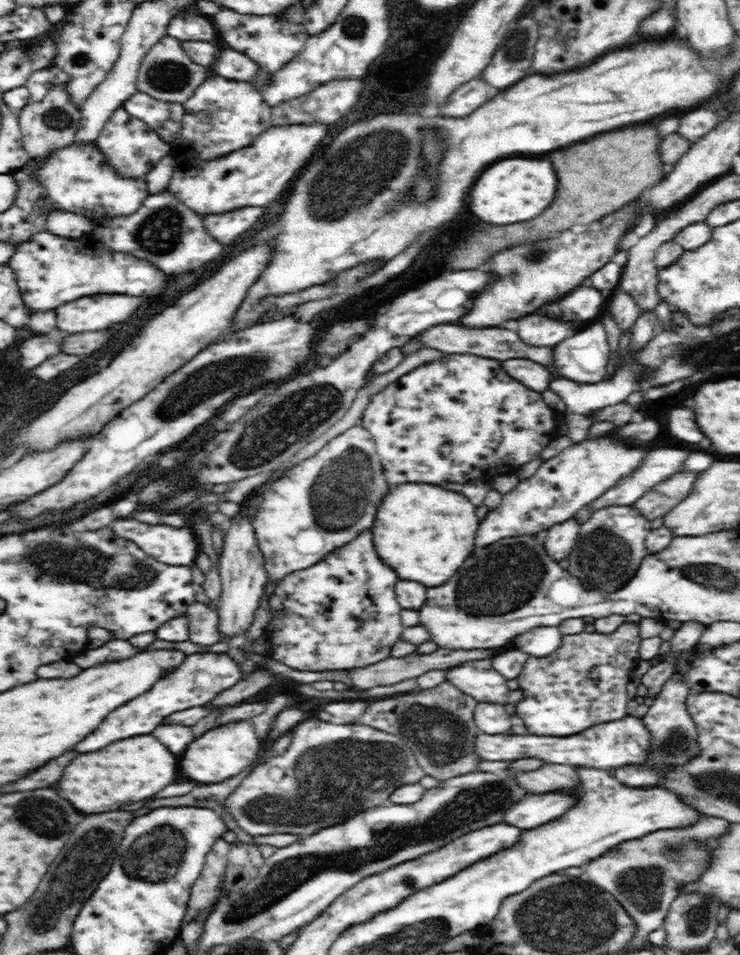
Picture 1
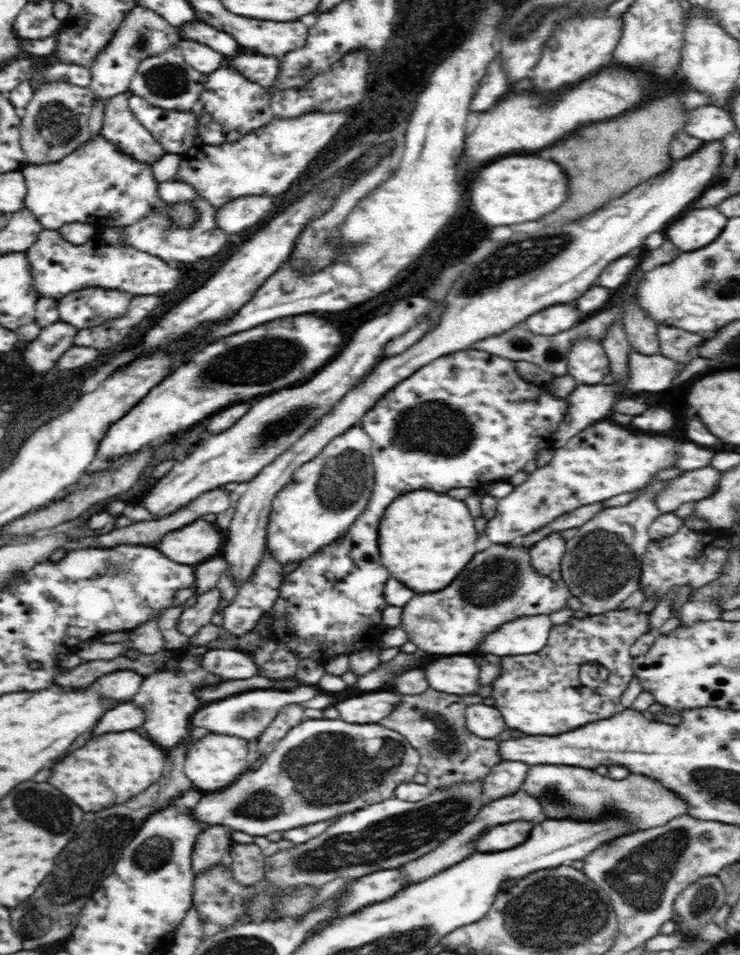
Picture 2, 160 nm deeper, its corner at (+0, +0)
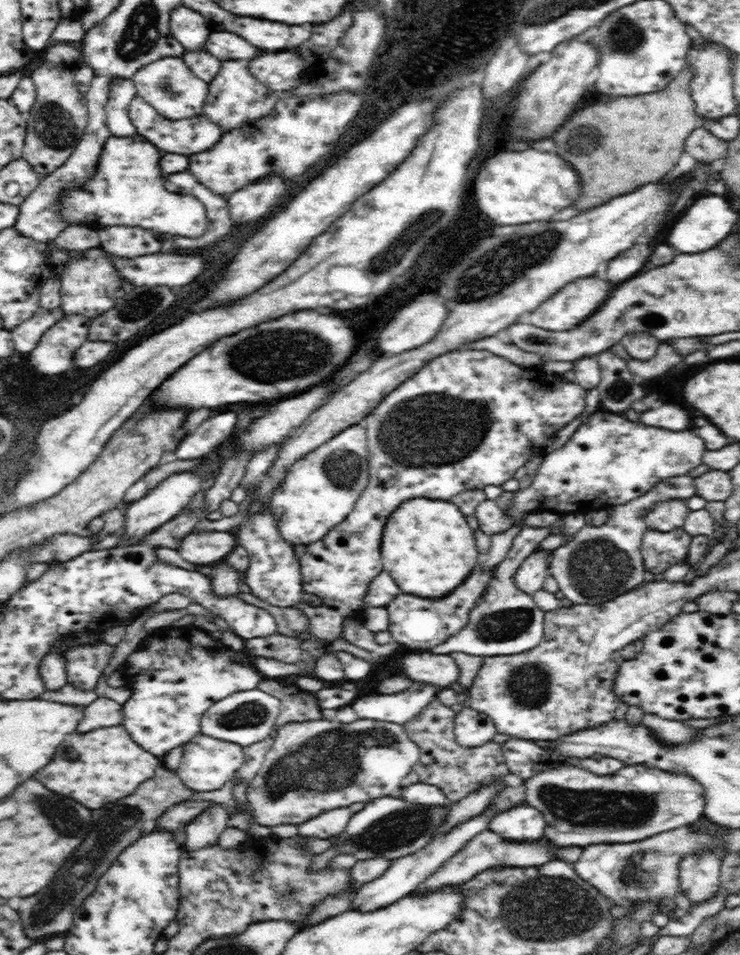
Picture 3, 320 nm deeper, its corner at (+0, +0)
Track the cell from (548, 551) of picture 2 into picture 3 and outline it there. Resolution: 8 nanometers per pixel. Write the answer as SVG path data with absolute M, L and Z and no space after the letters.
M546 551L532 553L528 558L524 559L524 562L515 572L513 576L514 584L527 595L534 594L541 588L544 578L549 575L549 559L550 557L546 555Z

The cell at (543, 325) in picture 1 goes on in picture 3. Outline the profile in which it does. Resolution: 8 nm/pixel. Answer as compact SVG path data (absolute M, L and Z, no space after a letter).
M597 275L584 276L584 278L576 278L574 282L568 282L564 285L557 295L553 295L546 300L536 312L532 312L532 324L540 326L540 328L548 328L548 330L568 330L578 326L585 321L591 314L594 314L609 298L610 290L614 284L610 284L609 280L599 278Z

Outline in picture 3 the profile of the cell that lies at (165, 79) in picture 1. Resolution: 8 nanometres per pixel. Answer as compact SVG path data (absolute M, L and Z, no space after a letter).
M167 56L138 69L131 78L137 95L141 96L158 114L170 120L182 120L203 114L209 85L198 78L181 57Z

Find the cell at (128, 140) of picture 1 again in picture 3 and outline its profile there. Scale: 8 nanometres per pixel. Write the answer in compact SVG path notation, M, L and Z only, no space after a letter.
M117 79L110 86L109 99L105 104L106 124L114 136L138 135L129 117L131 100L137 95L132 79Z

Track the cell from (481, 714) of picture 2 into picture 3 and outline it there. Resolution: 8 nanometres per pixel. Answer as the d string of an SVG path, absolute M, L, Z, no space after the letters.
M464 707L455 716L454 736L464 748L476 748L490 742L496 734L494 721L486 714Z

